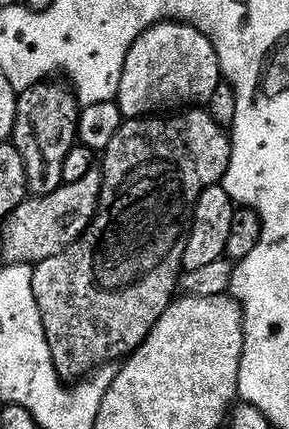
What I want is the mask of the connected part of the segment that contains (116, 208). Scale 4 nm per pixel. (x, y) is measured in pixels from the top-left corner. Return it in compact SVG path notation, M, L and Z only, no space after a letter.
M189 108L166 118L169 118L166 122L161 116L122 121L121 131L103 151L104 182L100 209L93 222L66 252L35 266L35 300L46 328L53 362L62 379L89 374L96 366L105 366L116 358L128 358L157 327L163 312L174 301L177 288L179 290L185 243L193 229L193 209L205 188L218 185L229 167L233 155L230 135L208 109Z

